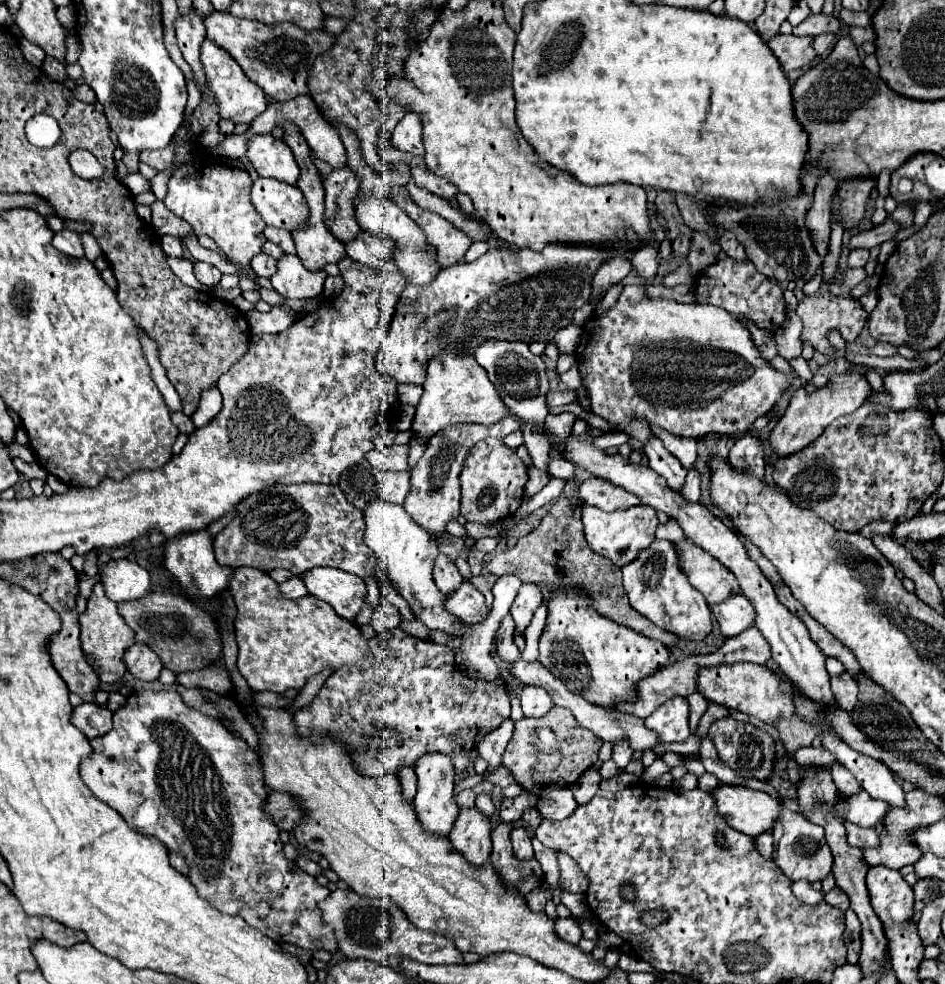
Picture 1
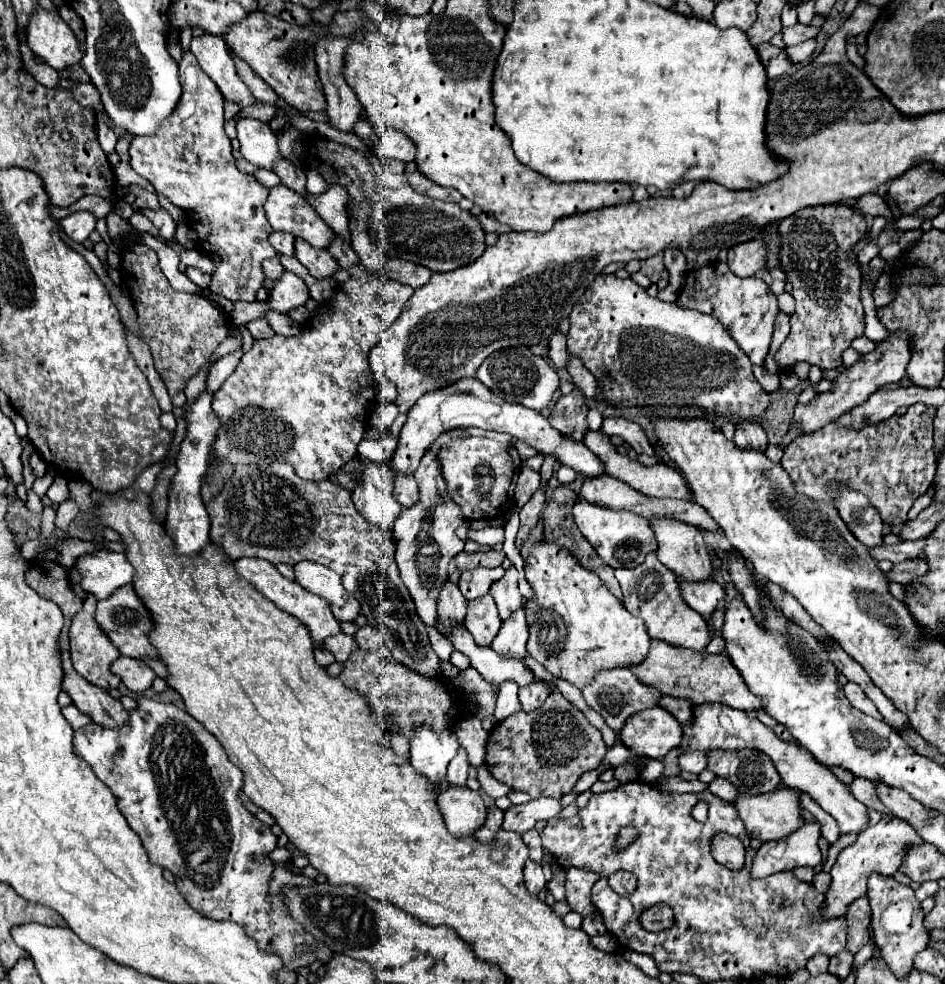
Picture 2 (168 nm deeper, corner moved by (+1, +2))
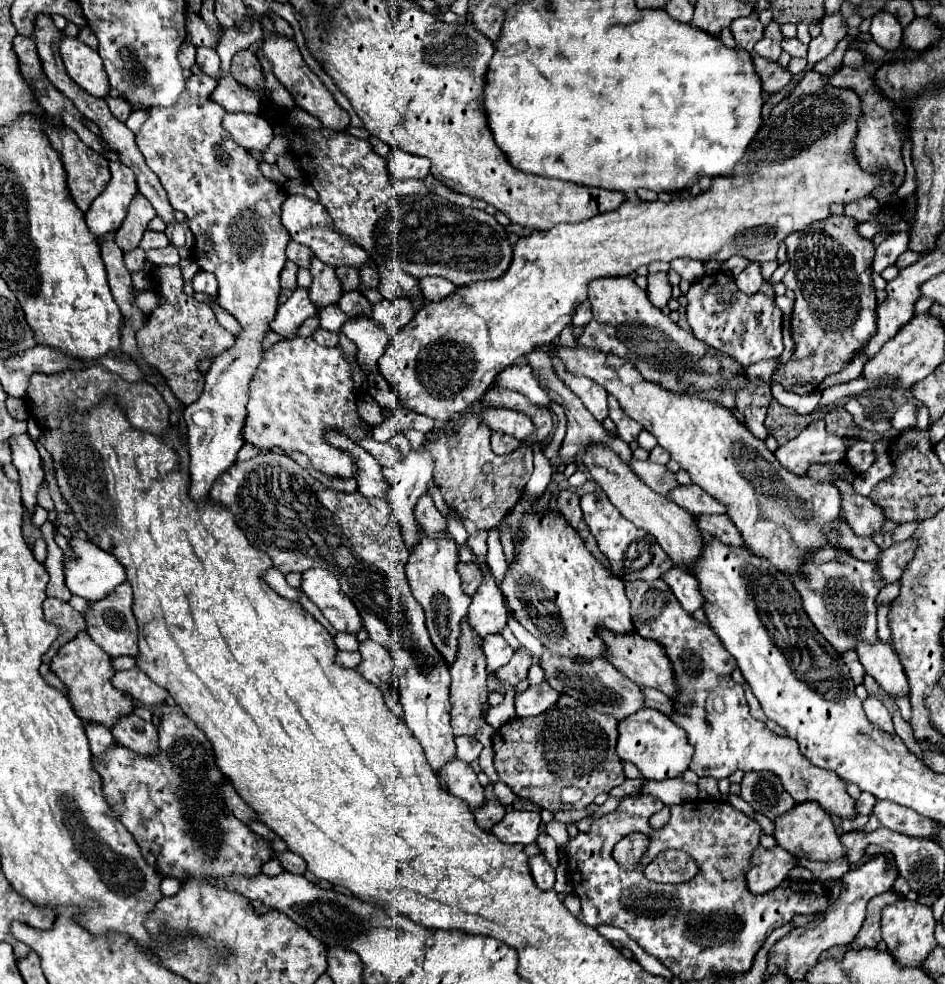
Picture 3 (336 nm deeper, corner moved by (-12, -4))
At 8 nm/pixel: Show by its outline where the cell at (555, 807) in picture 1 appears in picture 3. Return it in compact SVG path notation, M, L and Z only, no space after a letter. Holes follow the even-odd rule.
M506 812L504 818L492 826L492 834L504 844L532 844L538 838L540 814L536 812Z

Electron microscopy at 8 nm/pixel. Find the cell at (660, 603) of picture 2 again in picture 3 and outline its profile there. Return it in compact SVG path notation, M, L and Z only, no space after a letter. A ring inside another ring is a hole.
M626 582L626 596L630 600L630 616L636 634L658 642L672 664L680 694L672 698L674 712L670 714L670 720L686 730L688 742L694 746L690 770L700 778L710 776L716 780L728 778L736 770L772 772L798 804L818 802L828 814L842 818L856 816L854 800L846 794L846 784L832 774L832 770L812 766L812 762L800 754L796 740L770 732L764 722L748 712L744 688L732 680L736 660L720 648L718 638L706 624L680 610L680 604L672 598L672 592L664 582Z

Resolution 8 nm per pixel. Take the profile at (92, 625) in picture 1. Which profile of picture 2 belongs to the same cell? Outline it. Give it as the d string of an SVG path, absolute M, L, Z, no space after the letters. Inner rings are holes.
M87 594L87 596L85 596L85 602L83 602L83 610L75 614L73 624L71 624L71 630L69 630L71 662L73 662L73 668L75 668L83 678L87 678L91 684L109 690L109 688L117 688L117 686L121 684L121 682L119 682L119 676L115 676L115 674L109 670L111 662L117 660L121 652L113 646L113 642L107 638L107 634L103 632L103 628L101 628L99 622L95 620L95 610L97 610L97 598L95 598L93 594Z

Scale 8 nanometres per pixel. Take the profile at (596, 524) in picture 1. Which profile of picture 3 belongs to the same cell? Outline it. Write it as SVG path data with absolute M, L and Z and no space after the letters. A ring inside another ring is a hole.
M592 492L584 494L580 498L580 506L584 512L584 522L588 524L592 536L598 542L600 552L608 558L612 572L622 580L656 580L660 574L668 572L674 564L668 558L668 554L660 548L660 544L652 538L652 534L636 528L632 522L628 522L608 500L604 492Z

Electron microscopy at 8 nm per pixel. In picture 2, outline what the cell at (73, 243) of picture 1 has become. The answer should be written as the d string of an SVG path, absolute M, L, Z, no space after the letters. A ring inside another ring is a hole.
M75 212L61 220L61 228L71 240L83 244L89 238L89 234L95 230L95 220L97 218L91 216L91 212Z

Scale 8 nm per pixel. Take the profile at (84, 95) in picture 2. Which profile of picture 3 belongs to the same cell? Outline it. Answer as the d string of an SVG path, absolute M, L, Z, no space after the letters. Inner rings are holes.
M108 96L108 98L106 98L106 104L108 104L108 108L112 110L112 114L114 114L120 122L126 122L126 120L128 120L128 116L130 116L130 112L132 112L132 106L130 106L128 102L124 102L122 98L112 98L112 96Z

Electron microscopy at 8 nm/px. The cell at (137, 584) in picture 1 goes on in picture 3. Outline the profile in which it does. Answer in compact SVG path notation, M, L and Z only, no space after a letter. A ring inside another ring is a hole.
M72 538L68 546L70 546L70 556L64 556L64 580L70 594L76 594L84 600L100 600L126 580L126 572L122 564L112 554L94 546L90 540Z

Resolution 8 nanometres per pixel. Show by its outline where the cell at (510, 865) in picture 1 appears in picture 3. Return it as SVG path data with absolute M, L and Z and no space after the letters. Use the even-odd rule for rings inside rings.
M488 796L488 798L484 800L484 804L482 804L478 810L474 810L476 824L478 824L480 828L484 828L484 830L490 830L490 828L498 822L498 818L502 818L504 814L506 814L506 810L504 810L504 806L496 800L496 796Z

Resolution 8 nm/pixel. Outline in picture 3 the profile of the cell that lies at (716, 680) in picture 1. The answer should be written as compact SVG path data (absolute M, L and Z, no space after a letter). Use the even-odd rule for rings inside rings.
M600 628L598 636L604 640L606 644L606 654L604 658L616 668L620 670L626 678L630 678L632 682L636 682L638 686L650 686L656 688L660 692L664 692L666 696L672 698L672 670L668 666L668 658L664 654L664 648L656 646L656 642L648 642L644 638L640 638L636 632L630 634L616 634L612 630Z

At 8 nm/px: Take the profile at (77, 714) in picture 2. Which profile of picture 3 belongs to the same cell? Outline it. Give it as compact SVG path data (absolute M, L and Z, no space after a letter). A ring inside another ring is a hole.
M88 726L86 734L88 734L88 740L90 740L90 752L94 756L104 754L112 744L116 744L116 740L114 740L114 736L112 736L112 732L108 728Z

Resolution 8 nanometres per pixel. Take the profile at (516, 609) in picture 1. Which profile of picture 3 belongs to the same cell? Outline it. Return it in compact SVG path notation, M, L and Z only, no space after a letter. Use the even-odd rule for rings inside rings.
M526 650L524 652L516 652L514 658L496 672L496 678L498 678L498 682L508 684L508 686L514 688L520 680L524 680L528 676L530 666L532 666L530 652L526 652Z

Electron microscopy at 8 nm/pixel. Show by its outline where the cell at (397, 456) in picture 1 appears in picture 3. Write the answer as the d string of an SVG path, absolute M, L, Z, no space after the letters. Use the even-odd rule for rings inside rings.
M366 436L356 444L362 446L368 454L372 454L380 462L380 466L394 466L394 464L398 464L402 460L400 452L396 448L392 448L388 442L376 442L374 438Z

